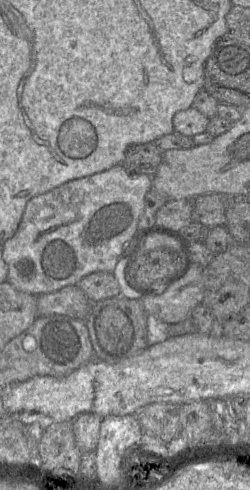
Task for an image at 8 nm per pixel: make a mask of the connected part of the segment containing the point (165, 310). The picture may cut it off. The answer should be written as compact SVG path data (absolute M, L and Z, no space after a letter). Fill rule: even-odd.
M193 263L187 274L160 295L141 297L147 314L166 324L182 323L190 319L193 309L203 301L204 267Z

